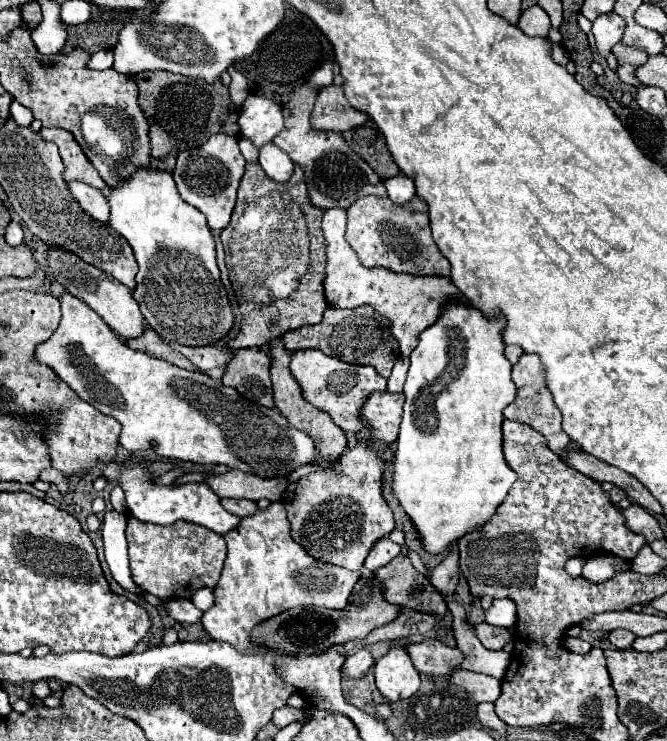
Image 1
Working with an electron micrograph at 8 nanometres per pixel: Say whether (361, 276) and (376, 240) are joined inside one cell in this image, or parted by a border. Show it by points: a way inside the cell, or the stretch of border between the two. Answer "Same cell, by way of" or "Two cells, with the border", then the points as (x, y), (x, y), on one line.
Two cells, with the border (346, 241), (352, 247), (352, 250), (356, 252), (364, 266), (368, 268), (383, 266), (393, 272)

